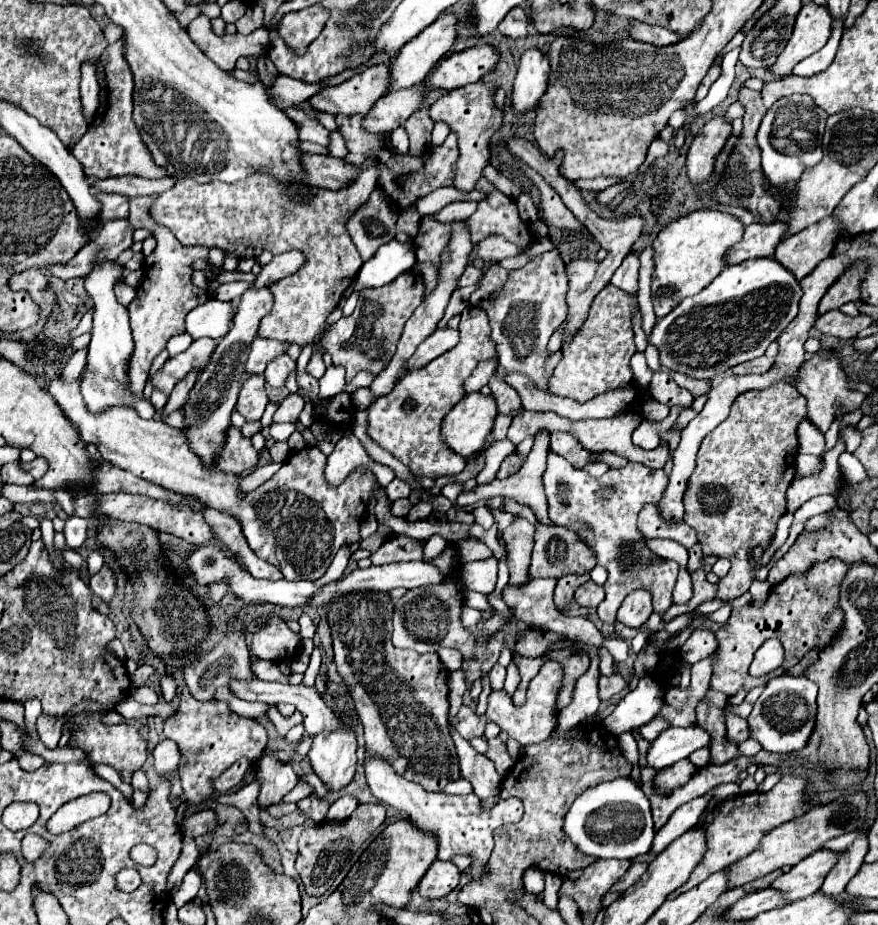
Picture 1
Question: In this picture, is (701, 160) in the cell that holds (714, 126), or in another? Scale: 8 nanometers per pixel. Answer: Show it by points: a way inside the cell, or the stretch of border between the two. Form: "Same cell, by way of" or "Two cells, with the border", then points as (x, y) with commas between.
Same cell, by way of (711, 145)

